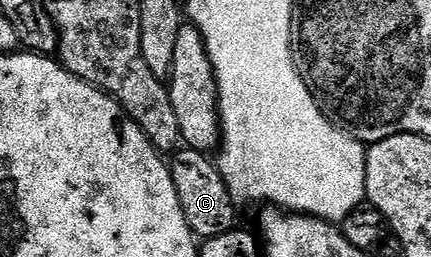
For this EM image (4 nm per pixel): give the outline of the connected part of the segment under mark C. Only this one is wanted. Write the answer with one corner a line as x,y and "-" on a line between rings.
188,147
178,148
172,157
169,170
175,183
175,195
179,195
183,219
187,219
187,227
191,227
194,237
208,239
231,231
238,224
238,206
231,191
227,191
227,183
217,169
214,158
208,152

